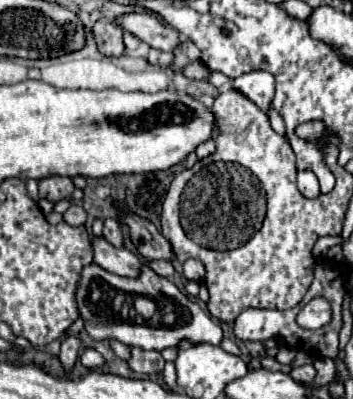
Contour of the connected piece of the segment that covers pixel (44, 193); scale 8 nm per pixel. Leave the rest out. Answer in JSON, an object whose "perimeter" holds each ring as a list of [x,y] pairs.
{"perimeter":[[[46,177],[42,181],[38,181],[38,189],[40,189],[40,197],[48,199],[52,203],[58,203],[62,199],[72,199],[74,193],[74,183],[70,177]]]}

